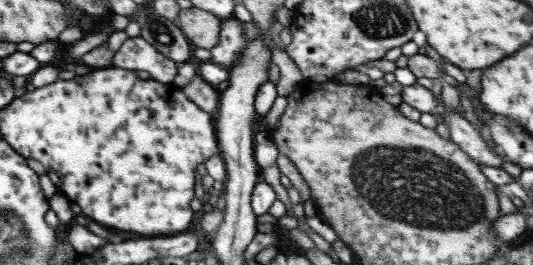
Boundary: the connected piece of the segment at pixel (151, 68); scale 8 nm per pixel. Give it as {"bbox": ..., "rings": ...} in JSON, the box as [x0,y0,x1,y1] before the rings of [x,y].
{"bbox":[112,36,177,84],"rings":[[[139,36],[127,37],[112,60],[115,66],[122,69],[148,72],[149,78],[163,84],[172,82],[177,72],[172,60],[157,54],[157,50],[153,50],[153,46]]]}

